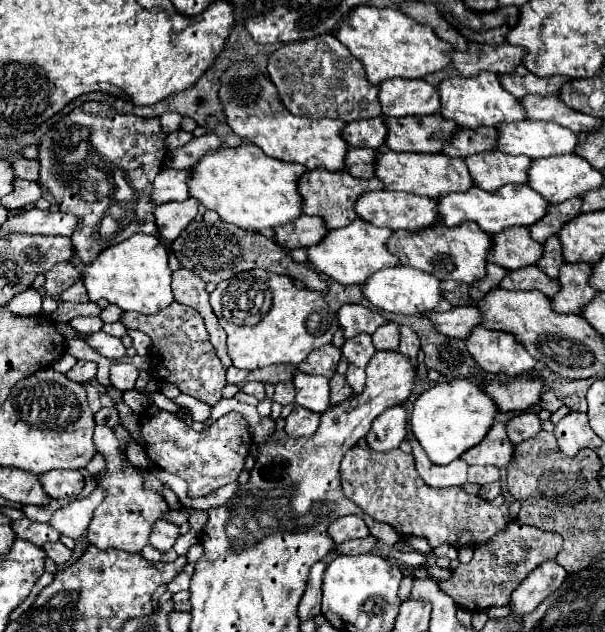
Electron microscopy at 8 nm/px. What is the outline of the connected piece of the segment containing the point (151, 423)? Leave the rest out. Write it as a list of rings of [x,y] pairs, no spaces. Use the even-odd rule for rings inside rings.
[[[149,408],[139,418],[143,426],[143,436],[147,442],[149,460],[169,472],[181,476],[189,484],[189,498],[209,496],[217,488],[223,488],[229,482],[235,482],[239,472],[245,468],[245,458],[249,456],[251,436],[247,428],[247,420],[237,412],[229,412],[221,416],[211,428],[195,432],[185,420],[177,418],[173,412]]]

